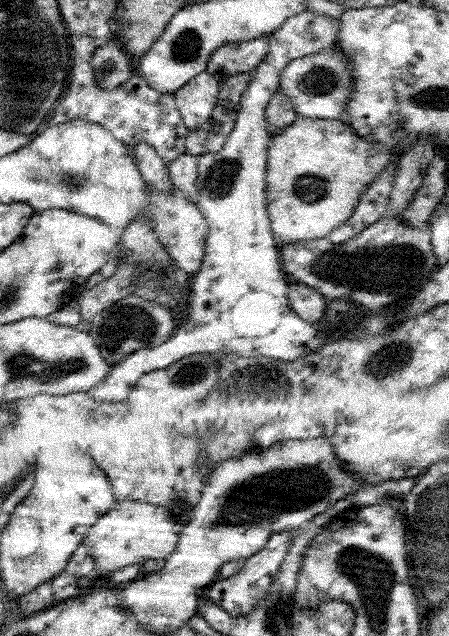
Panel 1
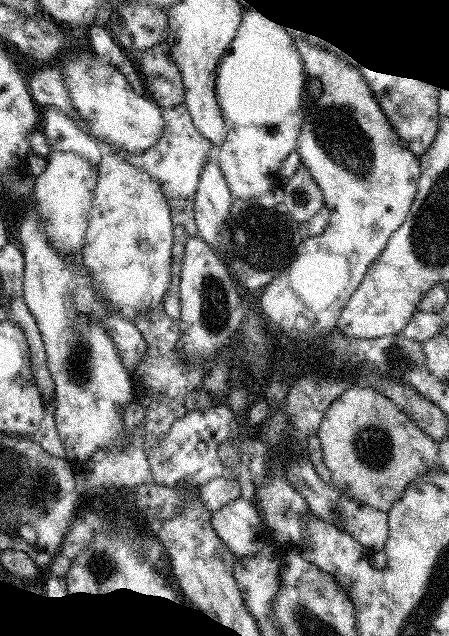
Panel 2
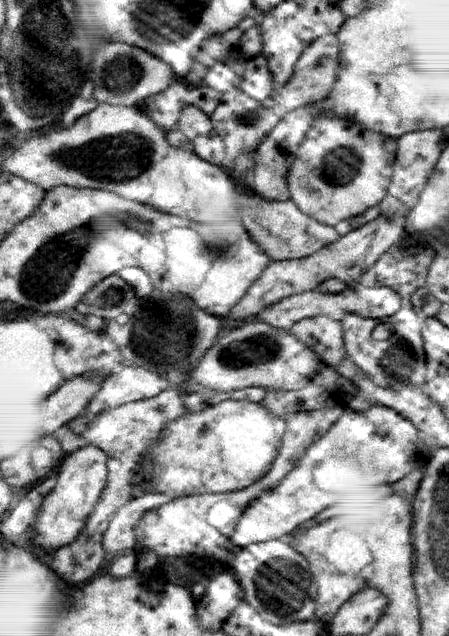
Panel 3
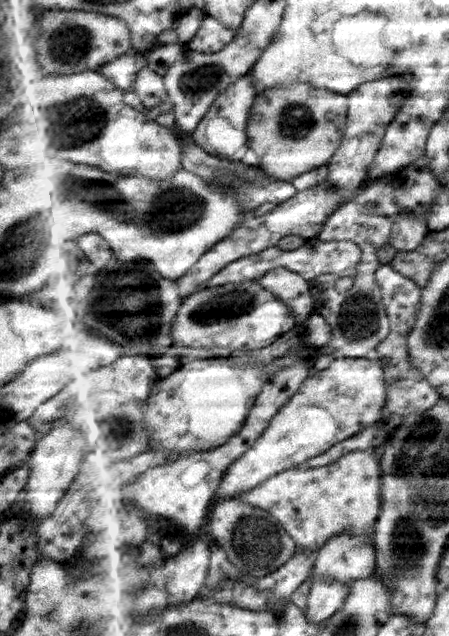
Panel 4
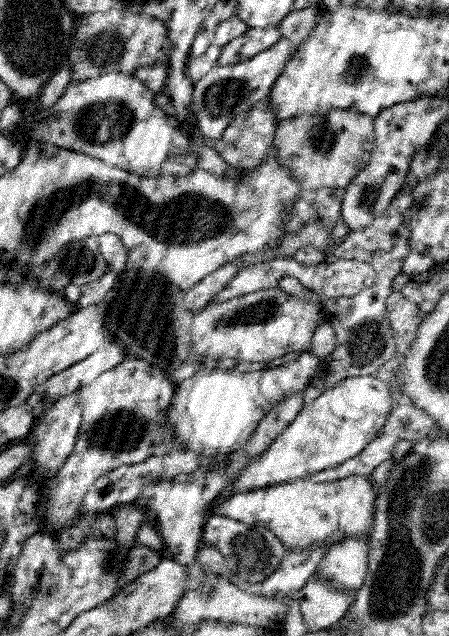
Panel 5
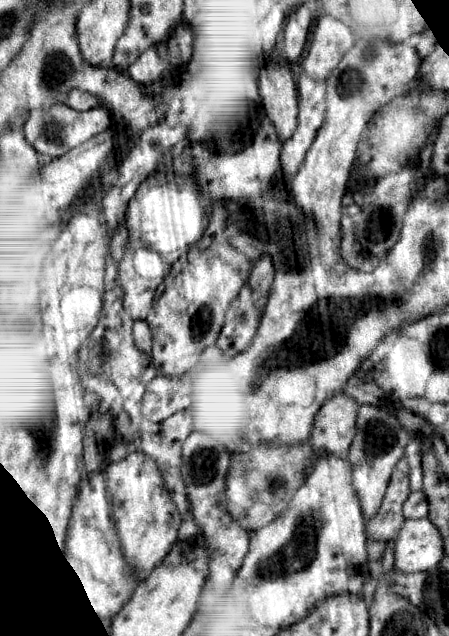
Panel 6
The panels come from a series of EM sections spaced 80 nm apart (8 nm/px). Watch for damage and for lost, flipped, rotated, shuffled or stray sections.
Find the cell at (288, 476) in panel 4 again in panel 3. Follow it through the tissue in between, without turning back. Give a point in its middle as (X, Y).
(371, 549)

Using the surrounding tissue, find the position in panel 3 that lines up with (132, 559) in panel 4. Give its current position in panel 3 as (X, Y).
(164, 595)

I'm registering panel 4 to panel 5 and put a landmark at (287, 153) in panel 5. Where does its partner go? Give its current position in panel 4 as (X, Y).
(264, 139)

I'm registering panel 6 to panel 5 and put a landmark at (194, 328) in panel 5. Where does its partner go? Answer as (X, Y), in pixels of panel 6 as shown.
(247, 254)

